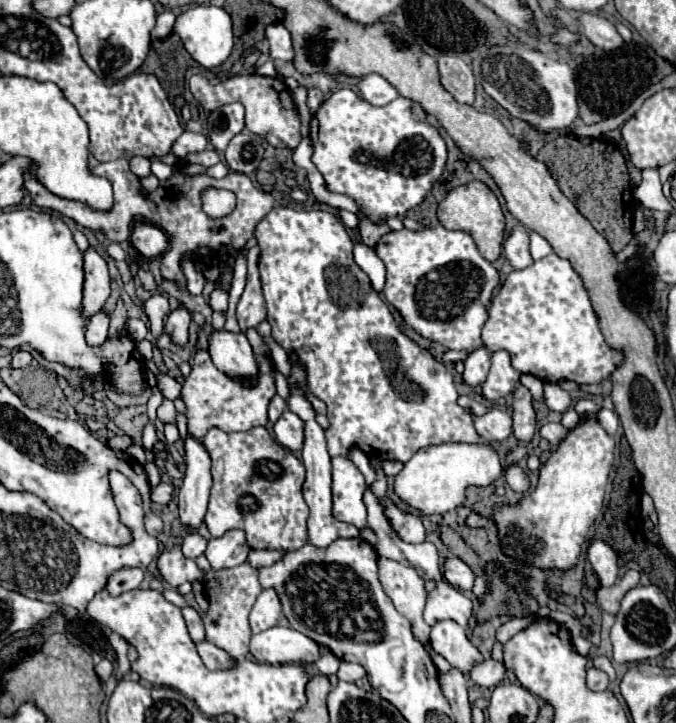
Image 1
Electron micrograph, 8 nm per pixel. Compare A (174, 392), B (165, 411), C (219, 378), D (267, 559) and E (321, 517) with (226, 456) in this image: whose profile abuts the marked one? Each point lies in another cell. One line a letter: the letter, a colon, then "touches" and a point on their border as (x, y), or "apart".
A: apart
B: apart
C: touches (231, 431)
D: touches (269, 549)
E: touches (305, 500)

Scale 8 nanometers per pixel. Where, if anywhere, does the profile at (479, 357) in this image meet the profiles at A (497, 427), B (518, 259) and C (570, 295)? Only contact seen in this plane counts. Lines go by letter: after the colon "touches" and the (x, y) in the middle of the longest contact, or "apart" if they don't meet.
A: apart
B: apart
C: touches (487, 348)

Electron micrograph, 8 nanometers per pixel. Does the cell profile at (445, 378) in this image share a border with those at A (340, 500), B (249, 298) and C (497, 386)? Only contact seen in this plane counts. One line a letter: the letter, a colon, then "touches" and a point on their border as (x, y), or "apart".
A: touches (339, 455)
B: touches (260, 281)
C: apart

